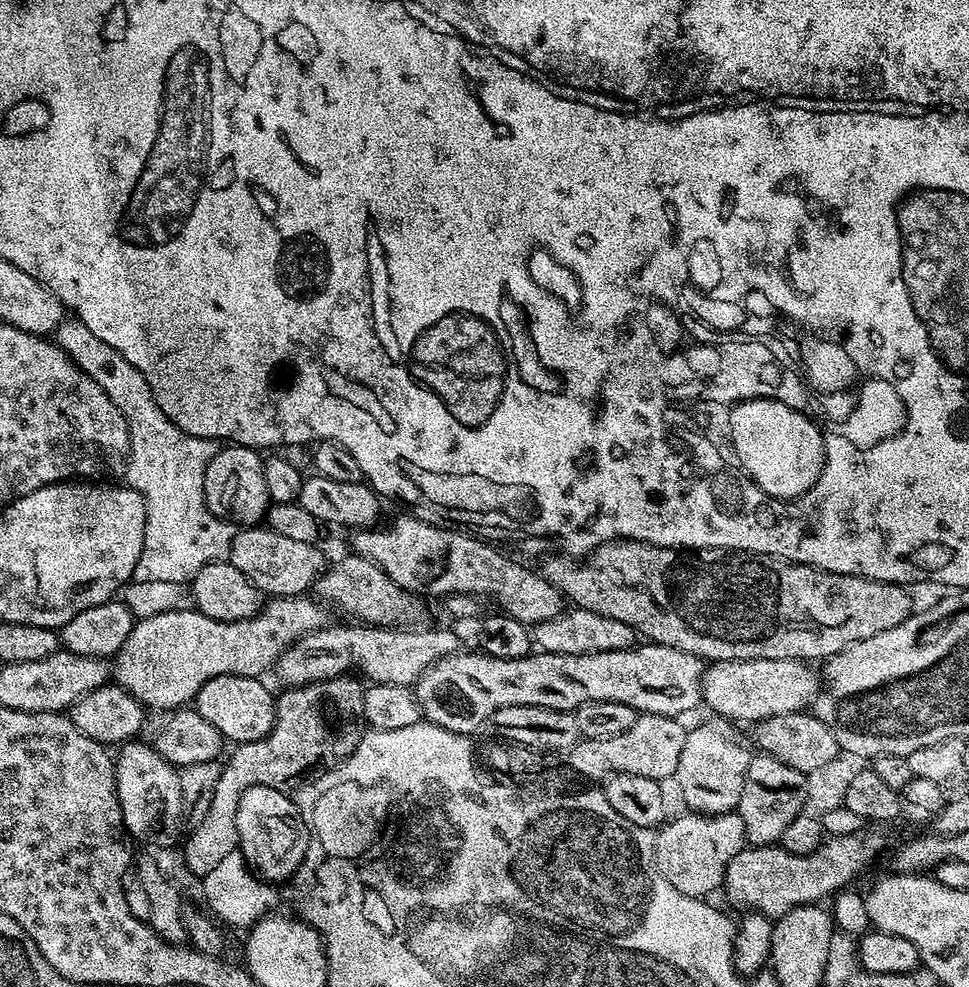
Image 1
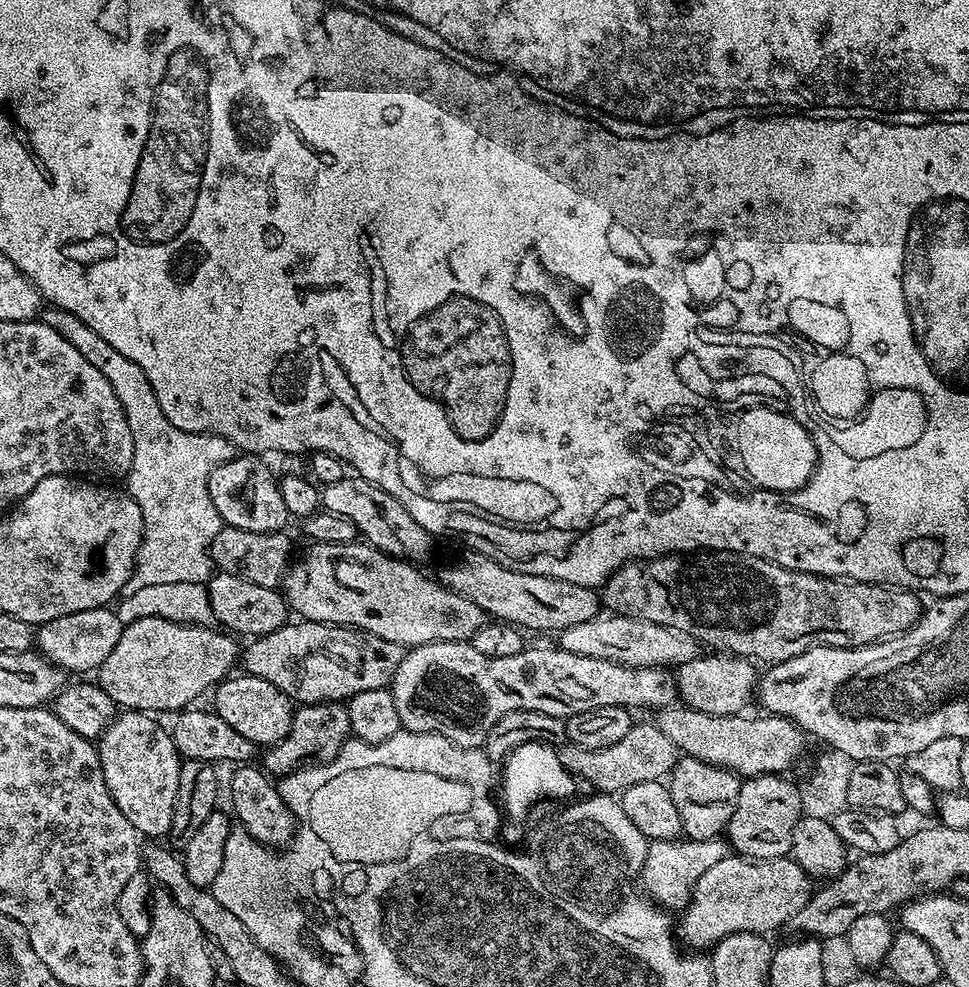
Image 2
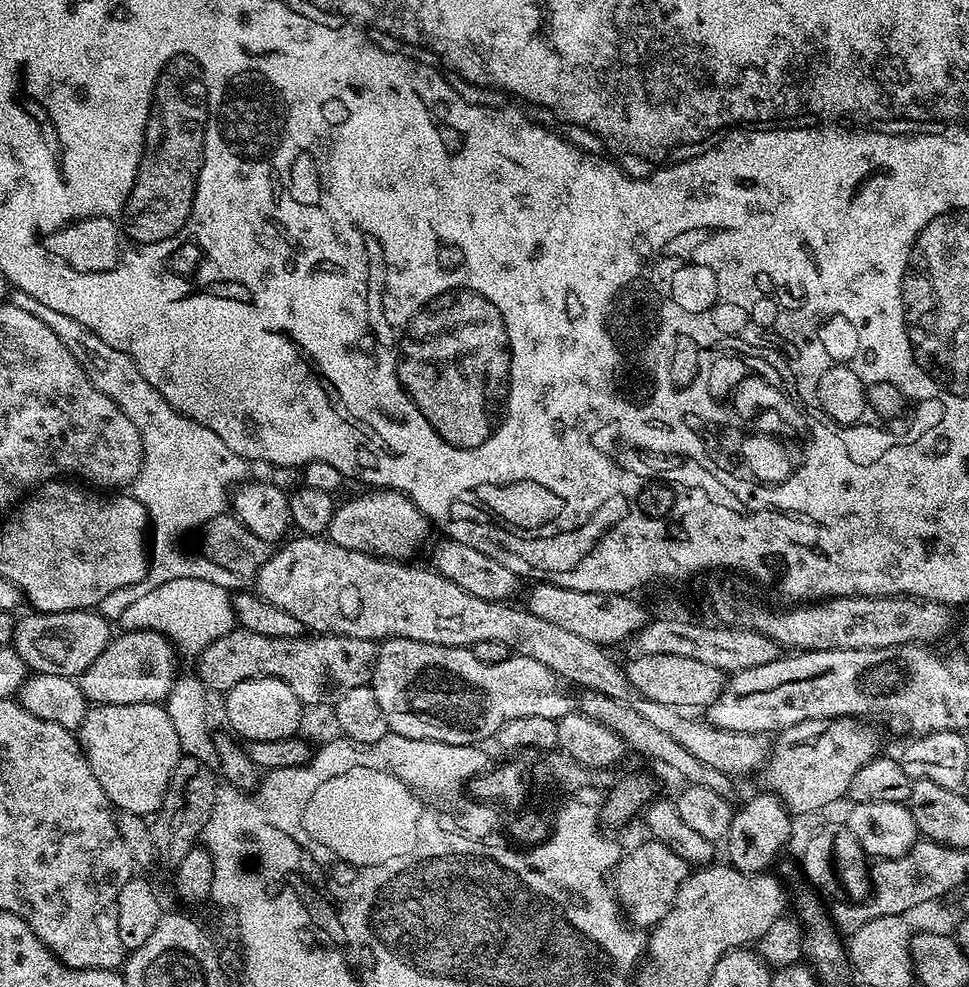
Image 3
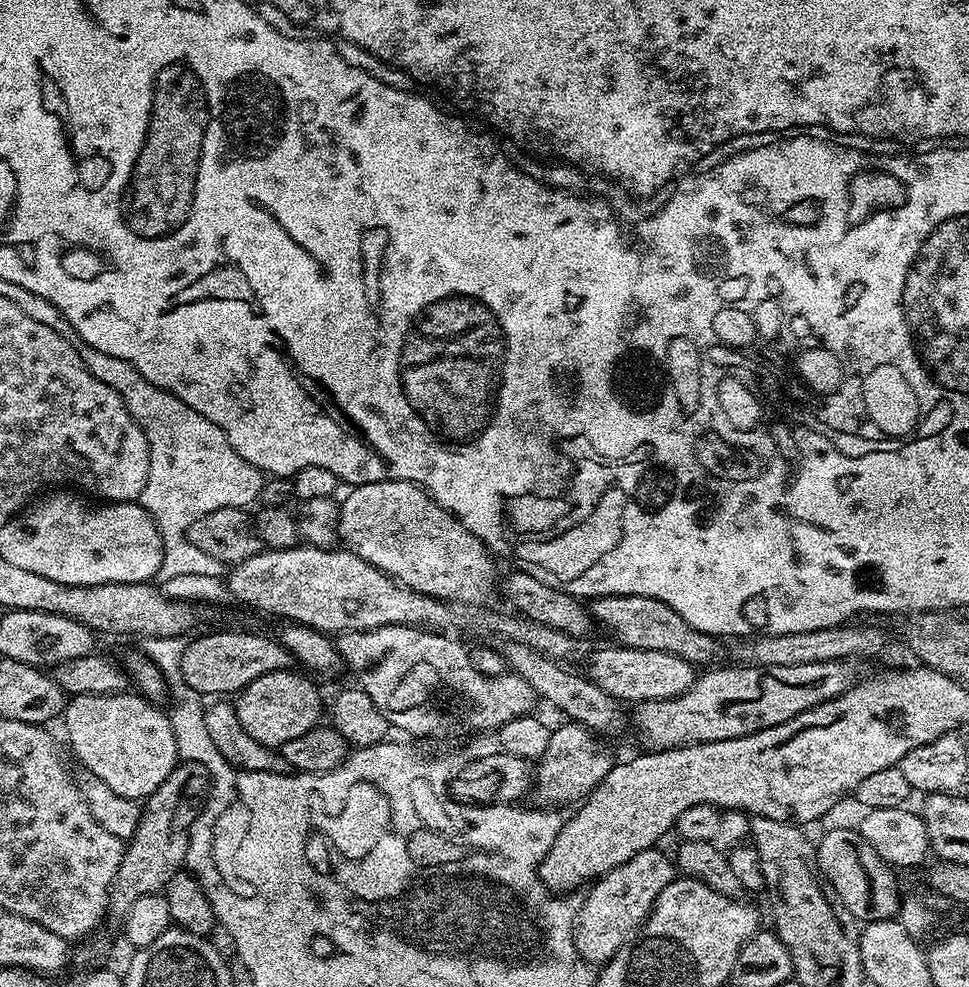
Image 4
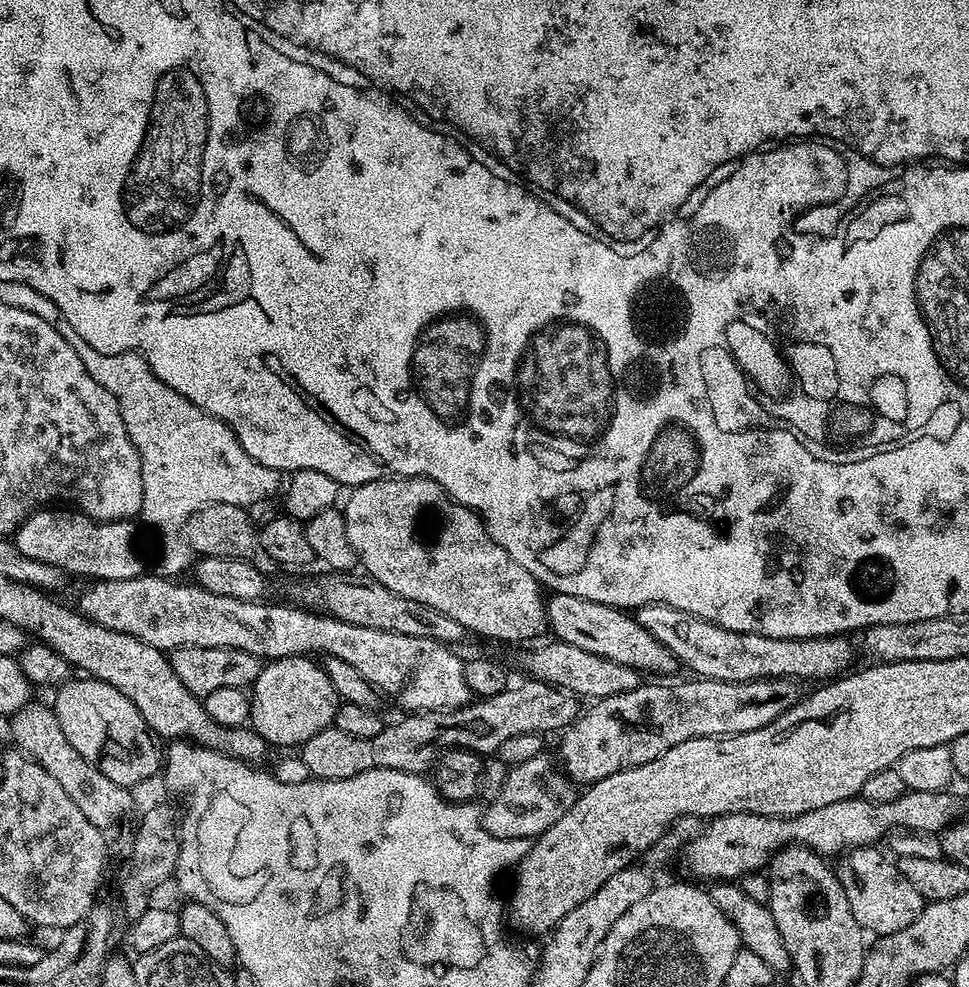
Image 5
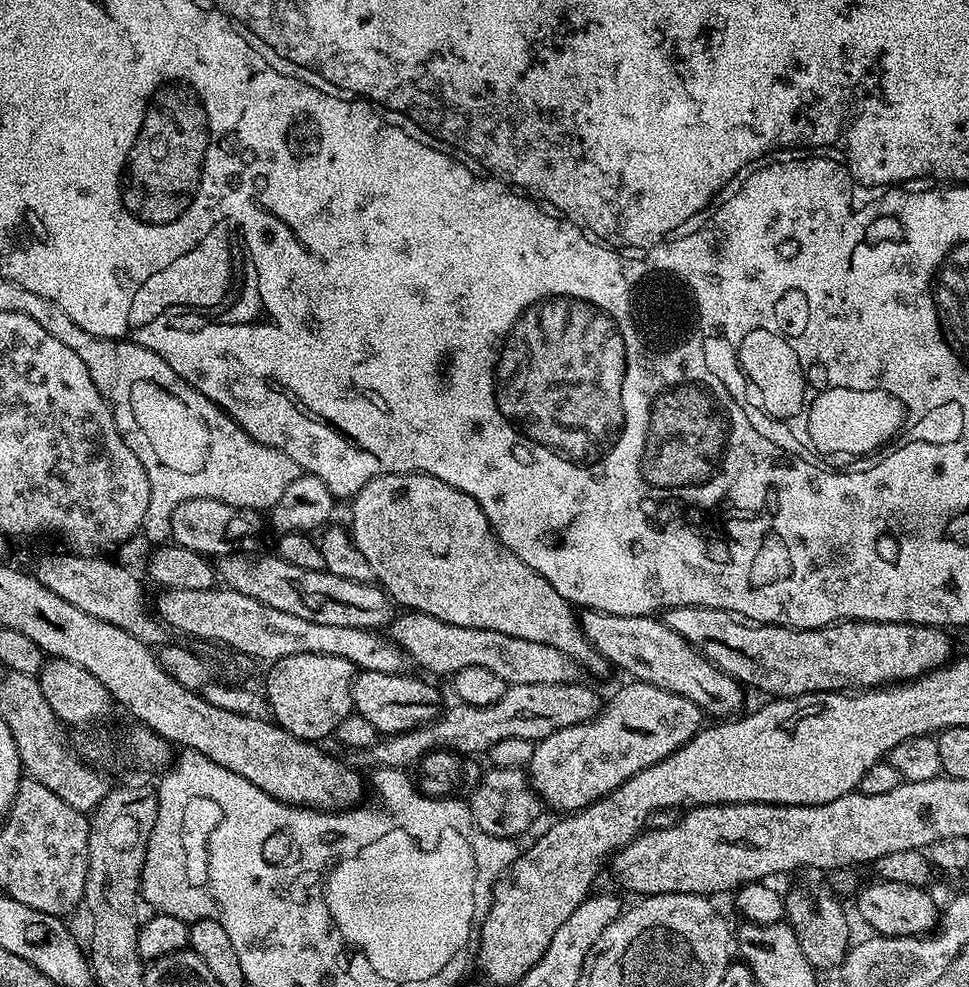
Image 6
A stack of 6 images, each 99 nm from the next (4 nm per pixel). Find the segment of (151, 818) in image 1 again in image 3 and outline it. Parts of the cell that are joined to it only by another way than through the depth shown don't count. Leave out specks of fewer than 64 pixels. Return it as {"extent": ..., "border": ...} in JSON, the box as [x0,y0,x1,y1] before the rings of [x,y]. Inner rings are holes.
{"extent":[78,703,182,817],"border":[[[163,703],[89,707],[78,733],[80,749],[98,778],[113,809],[151,817],[160,809],[164,792],[182,755],[178,734]]]}

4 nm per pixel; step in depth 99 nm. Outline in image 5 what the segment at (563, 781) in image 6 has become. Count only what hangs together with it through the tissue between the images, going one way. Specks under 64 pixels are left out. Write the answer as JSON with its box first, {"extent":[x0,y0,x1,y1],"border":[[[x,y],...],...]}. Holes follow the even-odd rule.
{"extent":[558,678,802,786],"border":[[[688,678],[685,684],[676,684],[671,688],[668,682],[648,684],[641,682],[634,690],[626,690],[622,694],[614,694],[605,700],[595,701],[592,708],[576,717],[575,722],[559,733],[560,756],[558,764],[569,780],[580,786],[598,782],[602,778],[610,778],[610,774],[618,774],[623,768],[642,766],[646,762],[656,760],[666,750],[678,746],[678,742],[690,742],[690,738],[706,738],[707,736],[733,736],[750,730],[758,730],[774,718],[778,718],[786,710],[790,710],[802,698],[801,685],[795,680],[781,678],[778,680],[705,680]]]}

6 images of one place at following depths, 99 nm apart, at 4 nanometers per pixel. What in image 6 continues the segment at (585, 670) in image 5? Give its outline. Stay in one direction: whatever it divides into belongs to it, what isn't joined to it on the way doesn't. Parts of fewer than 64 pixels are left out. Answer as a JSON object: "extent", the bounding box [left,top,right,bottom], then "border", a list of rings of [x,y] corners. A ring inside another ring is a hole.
{"extent":[390,611,582,686],"border":[[[403,611],[390,625],[390,639],[400,645],[405,657],[420,668],[436,676],[450,678],[466,666],[482,666],[498,674],[506,686],[550,686],[574,684],[581,679],[582,669],[574,658],[554,650],[554,646],[542,646],[542,642],[526,642],[526,638],[514,638],[498,630],[454,626],[445,620],[434,618],[425,612]]]}

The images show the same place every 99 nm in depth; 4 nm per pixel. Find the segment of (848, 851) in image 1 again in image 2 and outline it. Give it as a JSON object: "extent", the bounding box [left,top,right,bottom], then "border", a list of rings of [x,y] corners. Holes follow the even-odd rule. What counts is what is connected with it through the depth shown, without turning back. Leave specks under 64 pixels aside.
{"extent":[678,854,810,950],"border":[[[725,854],[722,862],[710,866],[706,874],[698,880],[688,900],[688,907],[683,909],[681,920],[678,920],[678,936],[689,944],[692,950],[708,950],[727,935],[739,932],[756,932],[771,934],[775,928],[784,928],[802,906],[806,906],[810,895],[809,876],[804,873],[791,858],[779,856],[773,860],[749,860],[739,854]]]}

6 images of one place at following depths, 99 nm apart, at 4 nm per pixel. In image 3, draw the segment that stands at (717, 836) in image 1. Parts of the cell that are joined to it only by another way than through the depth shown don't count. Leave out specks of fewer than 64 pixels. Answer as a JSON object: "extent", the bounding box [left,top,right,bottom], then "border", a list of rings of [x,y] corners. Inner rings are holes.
{"extent":[610,838,690,930],"border":[[[651,838],[645,839],[645,844],[623,853],[610,876],[610,884],[614,895],[627,919],[637,929],[651,930],[674,906],[674,898],[682,886],[682,882],[690,874],[690,865],[670,846],[662,846],[662,842]]]}

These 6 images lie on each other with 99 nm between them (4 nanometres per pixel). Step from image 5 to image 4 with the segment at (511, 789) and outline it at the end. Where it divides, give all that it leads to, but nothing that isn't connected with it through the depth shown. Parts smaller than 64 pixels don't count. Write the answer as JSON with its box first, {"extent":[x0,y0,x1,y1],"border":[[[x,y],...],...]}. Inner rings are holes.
{"extent":[534,722,614,810],"border":[[[564,722],[561,728],[552,728],[550,746],[542,754],[534,768],[534,792],[536,788],[537,805],[548,810],[556,810],[559,804],[572,804],[583,801],[585,796],[610,774],[614,757],[606,749],[600,748],[597,737],[583,725],[575,722]],[[576,800],[576,801],[575,801]]]}

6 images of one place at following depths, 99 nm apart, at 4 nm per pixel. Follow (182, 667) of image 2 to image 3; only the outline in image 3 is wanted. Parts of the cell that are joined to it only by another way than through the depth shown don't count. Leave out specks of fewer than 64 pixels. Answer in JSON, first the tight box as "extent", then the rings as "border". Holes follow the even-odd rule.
{"extent":[78,632,178,706],"border":[[[125,632],[113,635],[111,642],[106,646],[106,650],[102,650],[102,654],[98,654],[98,658],[94,658],[94,662],[90,662],[90,666],[86,666],[86,670],[78,677],[78,683],[82,694],[88,699],[89,705],[109,704],[110,706],[130,706],[131,704],[159,704],[167,701],[170,690],[174,686],[178,669],[176,669],[176,660],[178,661],[178,653],[173,644],[168,641],[161,632]]]}

